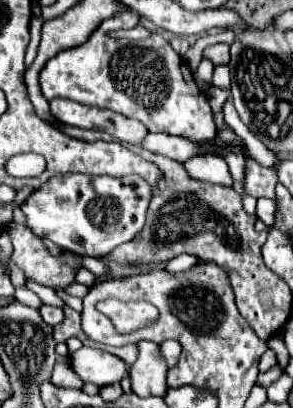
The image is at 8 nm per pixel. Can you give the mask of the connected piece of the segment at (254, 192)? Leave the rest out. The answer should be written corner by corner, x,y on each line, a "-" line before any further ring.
249,160
245,164
245,180
243,180
243,194
249,194
253,198
275,198
275,184
277,184
277,170
275,168
263,168
261,164

